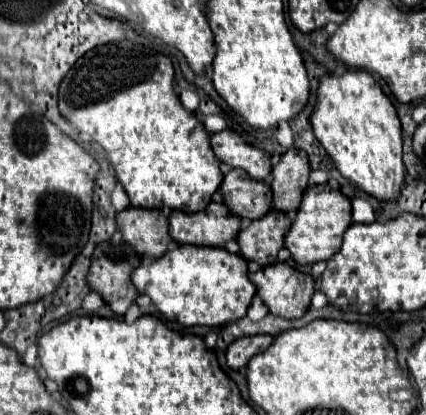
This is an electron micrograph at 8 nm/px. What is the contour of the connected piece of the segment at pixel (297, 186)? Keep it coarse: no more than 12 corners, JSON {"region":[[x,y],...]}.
{"region":[[289,149],[271,171],[273,209],[297,211],[307,189],[305,151]]}

